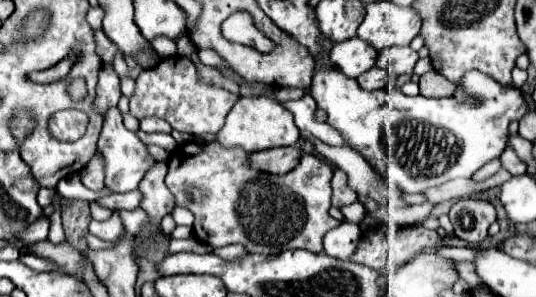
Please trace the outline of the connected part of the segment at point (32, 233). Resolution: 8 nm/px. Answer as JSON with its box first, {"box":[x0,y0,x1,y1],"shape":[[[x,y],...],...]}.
{"box":[20,220,50,244],"shape":[[[36,220],[36,222],[30,224],[24,232],[20,232],[20,240],[26,242],[26,244],[34,244],[34,242],[46,240],[48,228],[50,228],[50,222],[48,222],[48,220]]]}

